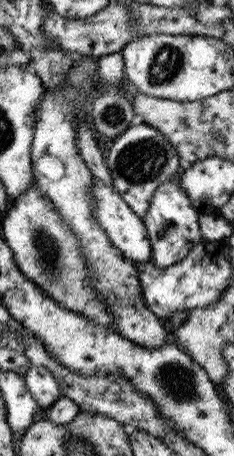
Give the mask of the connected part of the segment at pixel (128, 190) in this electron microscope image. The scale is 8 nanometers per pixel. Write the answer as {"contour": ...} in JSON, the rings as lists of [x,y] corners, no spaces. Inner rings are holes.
{"contour":[[[145,123],[128,126],[112,139],[111,143],[105,164],[112,180],[113,190],[124,200],[132,213],[142,218],[156,187],[171,180],[172,175],[178,171],[179,157],[168,140]]]}

